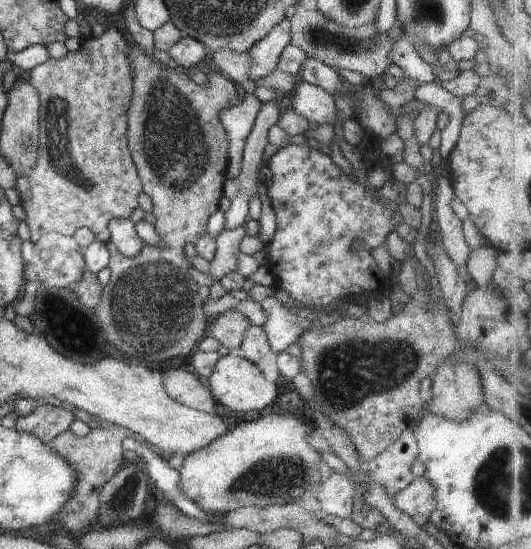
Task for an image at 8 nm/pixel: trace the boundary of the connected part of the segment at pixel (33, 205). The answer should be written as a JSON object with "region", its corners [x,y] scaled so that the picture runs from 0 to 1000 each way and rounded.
{"region":[[[207,51],[188,67],[169,67],[154,73],[153,86],[147,93],[128,95],[126,100],[113,109],[94,104],[83,117],[68,120],[56,128],[55,151],[68,162],[73,171],[73,284],[68,302],[49,317],[53,335],[56,337],[58,364],[51,370],[41,368],[40,373],[49,386],[49,404],[58,419],[58,439],[72,441],[85,426],[105,421],[113,426],[136,432],[137,426],[154,413],[166,413],[181,430],[185,439],[202,443],[209,437],[209,426],[203,415],[203,406],[211,399],[241,399],[250,383],[260,379],[260,357],[269,350],[269,335],[264,319],[258,315],[256,301],[247,286],[247,277],[239,257],[239,204],[247,191],[250,177],[250,149],[249,129],[243,107],[243,84],[230,67],[230,60],[218,51]]]}

